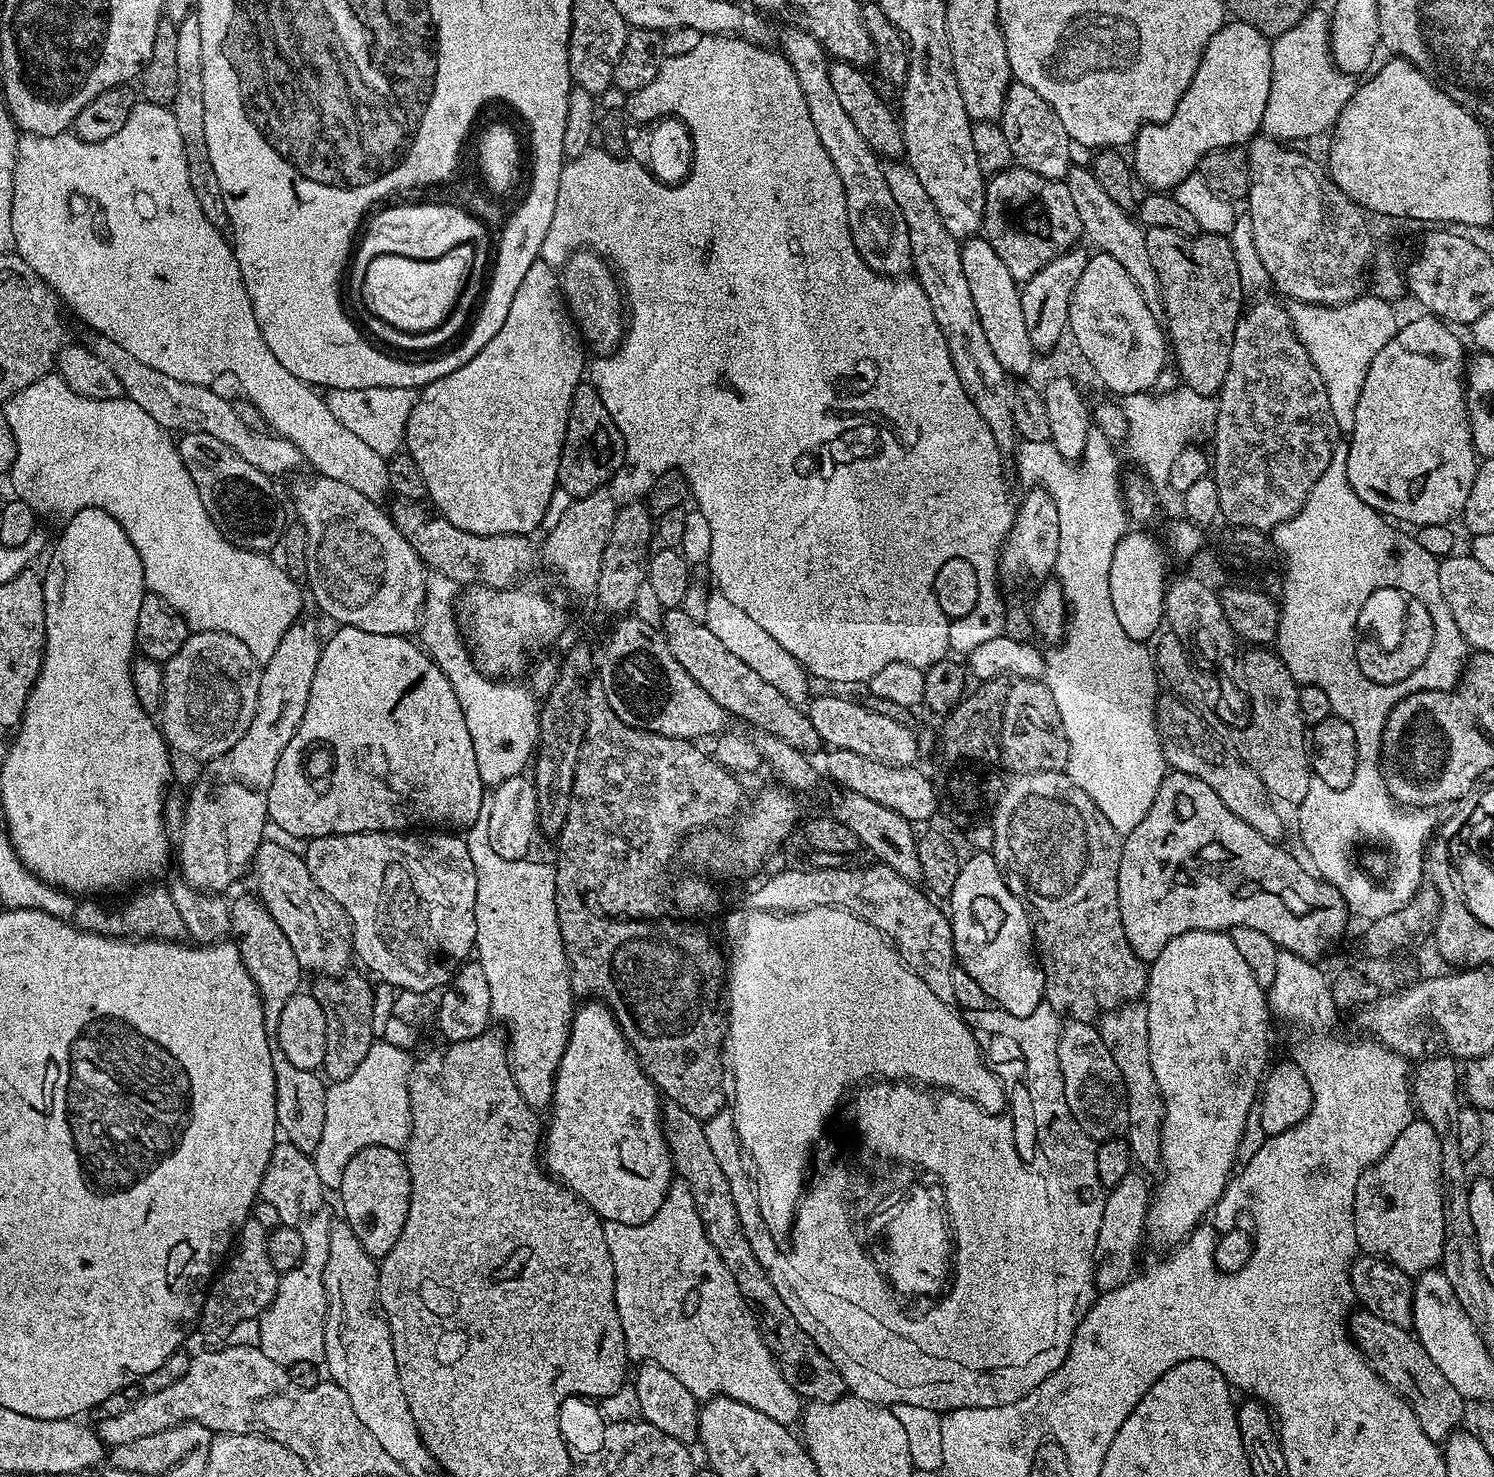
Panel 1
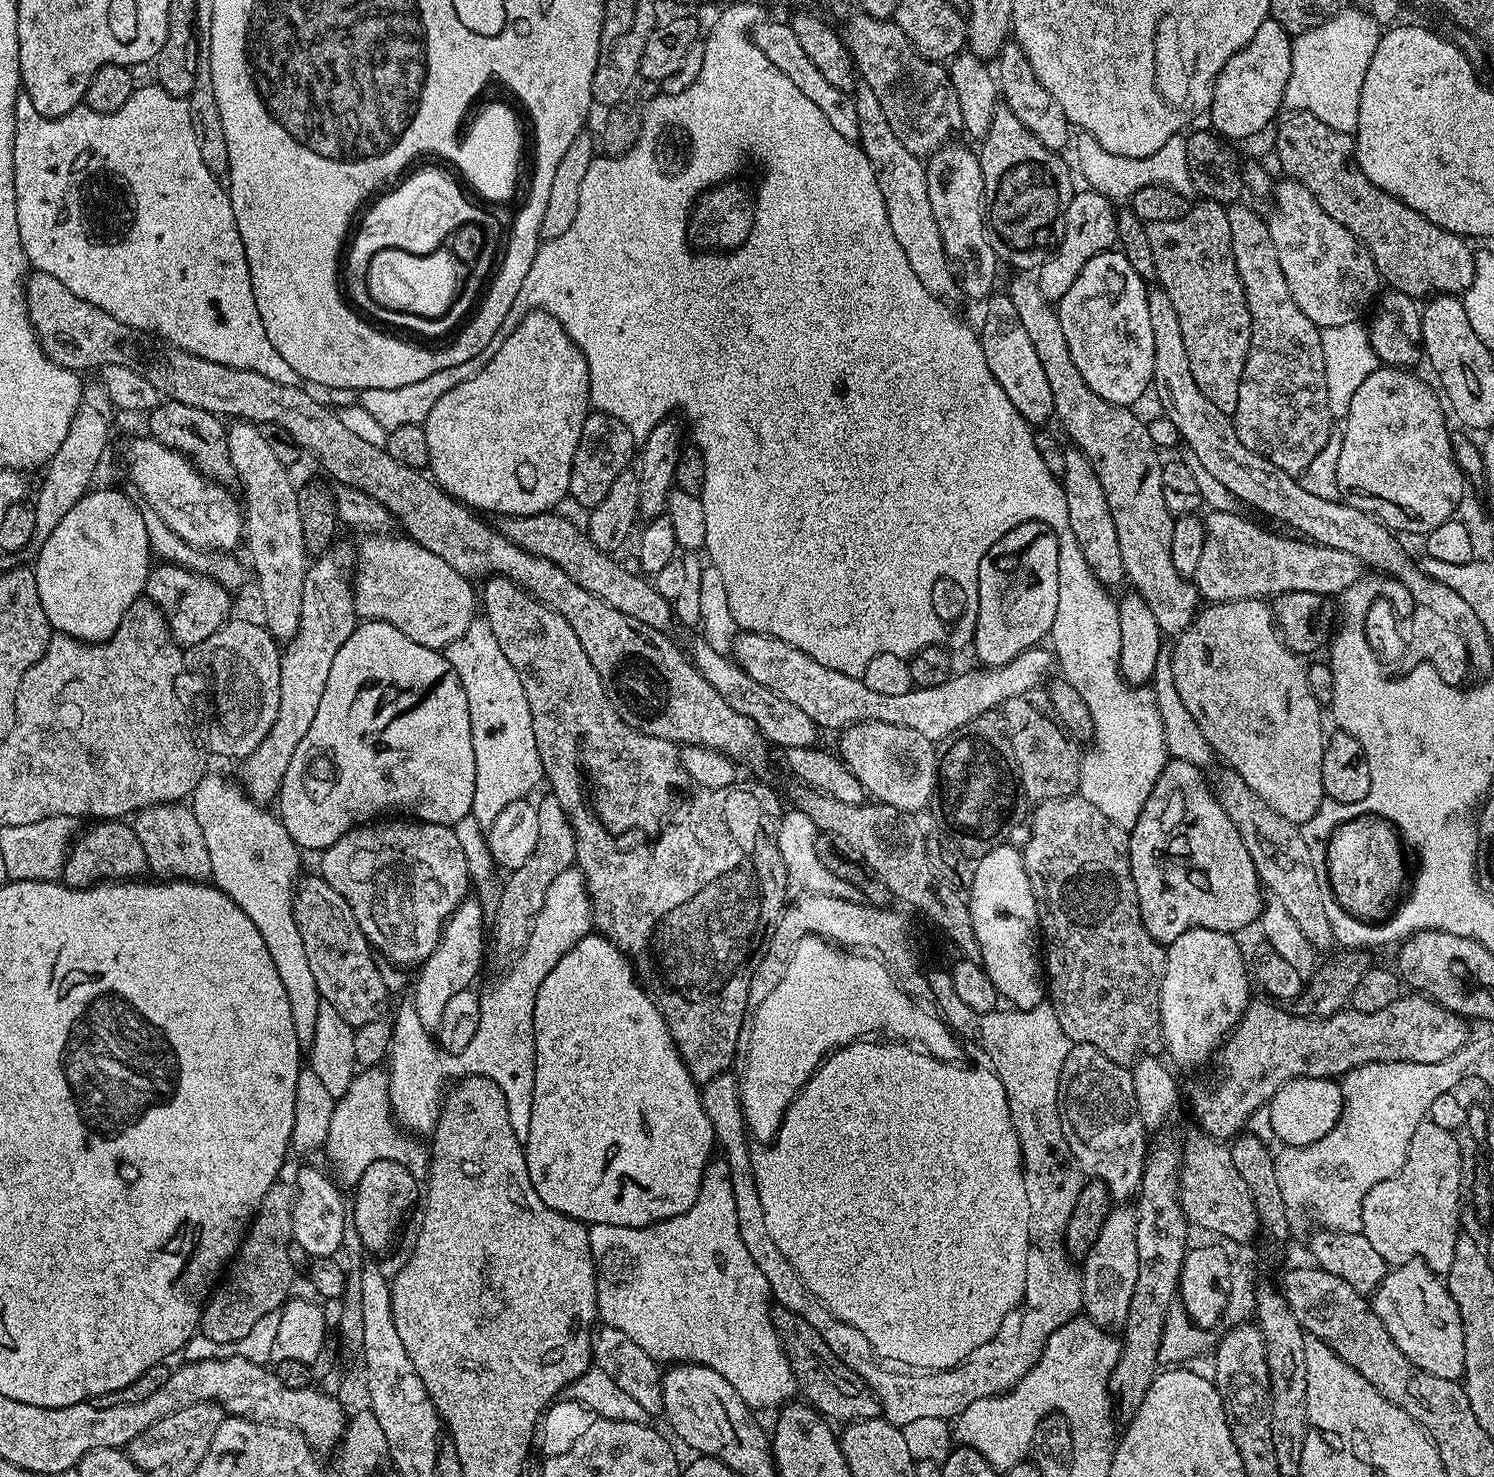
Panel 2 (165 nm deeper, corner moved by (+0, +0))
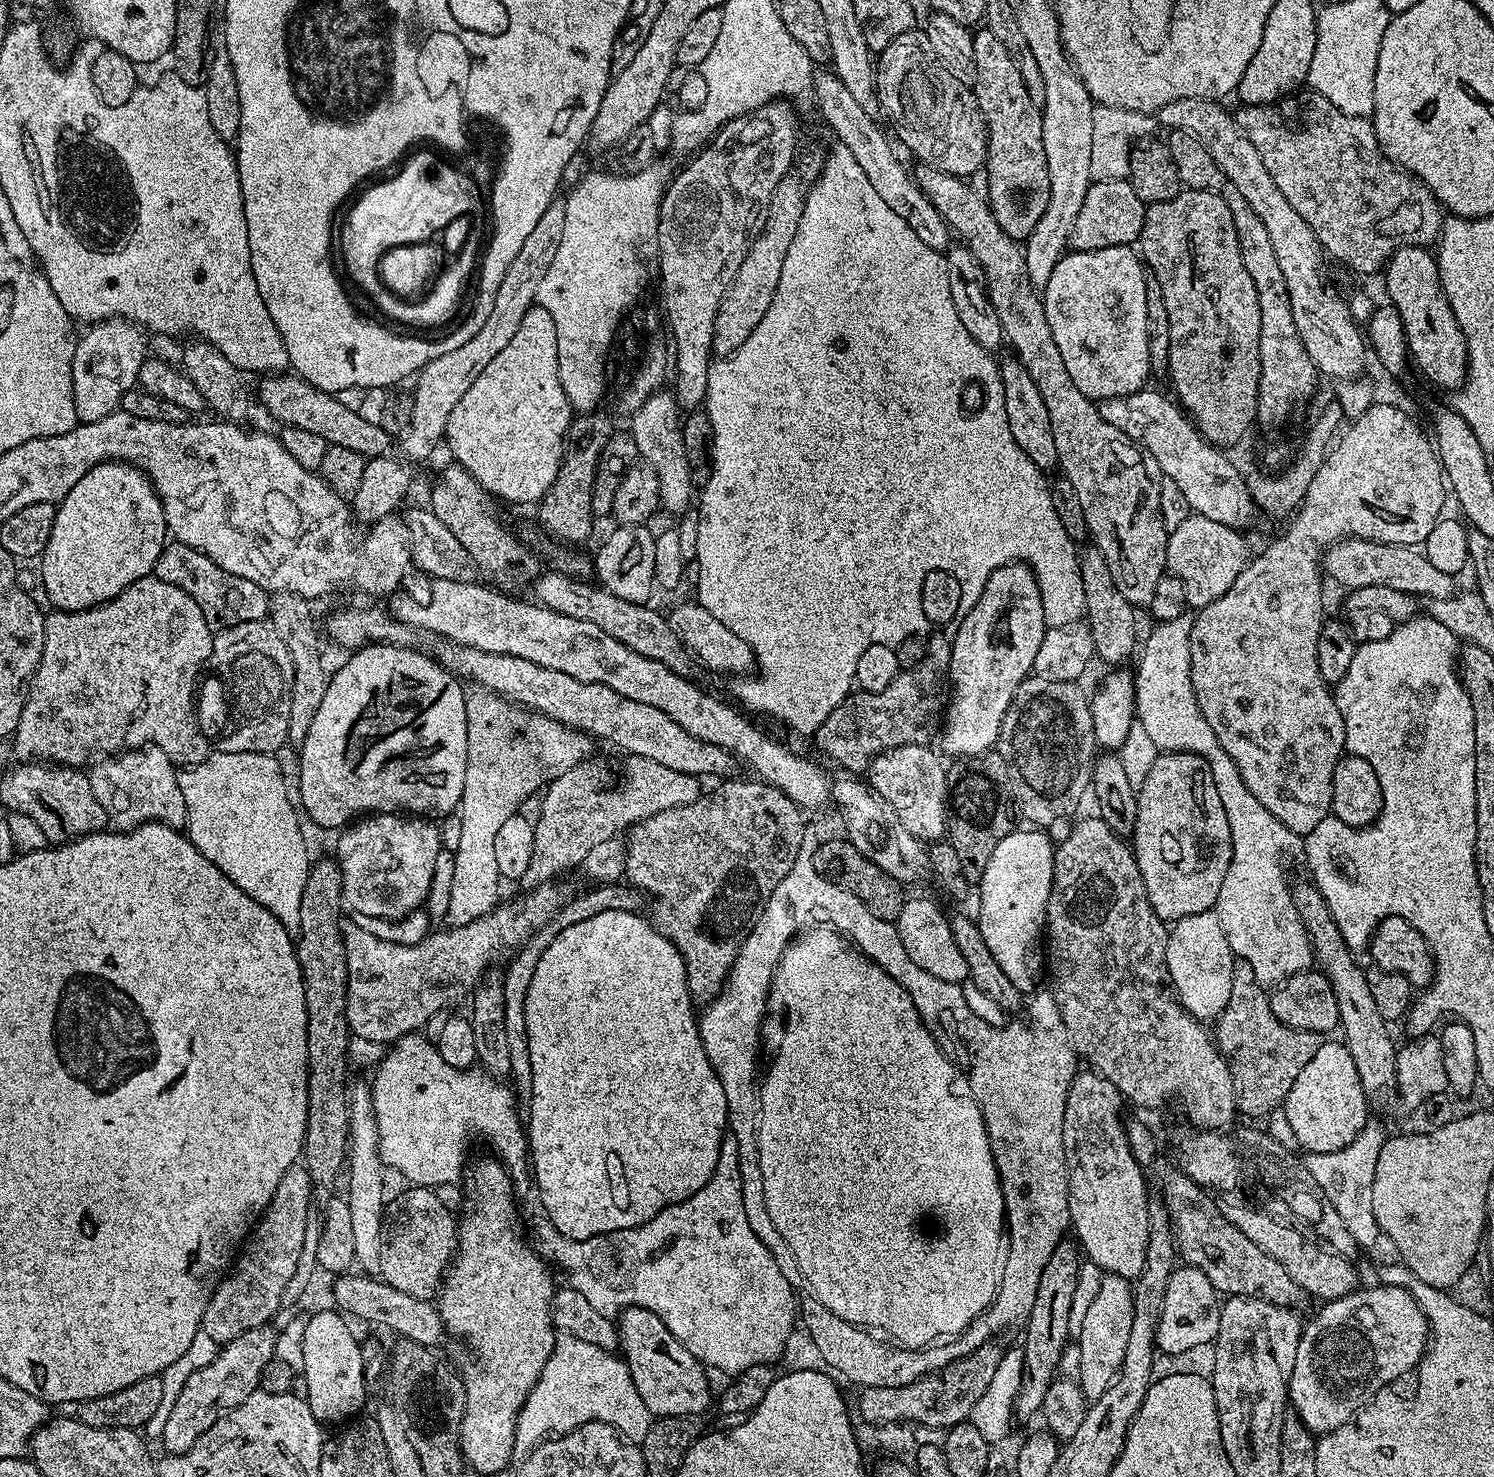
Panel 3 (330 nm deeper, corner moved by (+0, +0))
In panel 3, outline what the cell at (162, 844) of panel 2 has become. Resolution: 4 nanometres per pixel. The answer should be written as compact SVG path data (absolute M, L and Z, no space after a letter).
M149 744L105 755L97 759L87 773L90 786L94 786L94 798L98 798L102 810L106 810L109 821L117 829L131 830L143 824L165 824L183 829L187 825L186 798L182 798L177 765L158 746Z

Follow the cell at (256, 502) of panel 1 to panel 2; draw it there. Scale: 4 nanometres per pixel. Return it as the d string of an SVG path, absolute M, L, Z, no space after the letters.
M164 400L153 412L147 413L146 420L147 435L187 456L203 476L209 476L216 483L225 486L231 485L230 482L237 479L236 470L230 460L228 430L221 417L198 406L186 406L177 400Z

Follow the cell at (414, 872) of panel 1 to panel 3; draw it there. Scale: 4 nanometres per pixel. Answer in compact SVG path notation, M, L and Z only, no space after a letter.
M372 814L349 823L339 833L334 859L342 874L342 900L349 909L373 918L401 921L417 911L433 891L436 863L440 860L440 832L428 818L413 818L408 814Z

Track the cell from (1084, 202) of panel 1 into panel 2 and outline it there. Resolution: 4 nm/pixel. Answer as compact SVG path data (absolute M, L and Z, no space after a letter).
M1152 288L1148 291L1148 305L1150 306L1150 327L1154 334L1152 383L1154 393L1156 392L1156 400L1160 403L1161 410L1168 415L1169 422L1176 427L1177 434L1188 443L1188 448L1192 451L1193 458L1200 463L1201 470L1210 479L1217 480L1230 495L1237 496L1242 503L1249 504L1250 507L1257 508L1258 511L1265 512L1266 515L1273 516L1274 519L1281 520L1284 524L1289 524L1296 531L1293 533L1299 534L1311 543L1344 550L1358 558L1365 567L1370 566L1374 568L1372 570L1403 582L1410 590L1417 609L1428 604L1428 600L1440 600L1440 612L1444 612L1444 616L1456 616L1456 624L1460 624L1460 612L1456 612L1456 604L1452 604L1452 600L1458 600L1461 595L1450 590L1446 585L1425 576L1423 569L1411 560L1397 538L1374 518L1375 515L1360 511L1357 507L1345 504L1339 499L1328 500L1315 497L1308 490L1302 490L1297 477L1286 474L1285 470L1274 466L1274 463L1268 461L1265 456L1261 456L1254 450L1248 450L1242 444L1236 433L1233 417L1229 413L1218 410L1218 406L1214 406L1214 402L1210 402L1210 398L1206 398L1206 394L1202 394L1202 390L1198 390L1198 382L1194 382L1194 374L1190 370L1190 357L1186 354L1186 341L1182 339L1182 326L1178 326L1178 314L1174 310L1174 302L1170 302L1170 298L1163 292L1163 289Z

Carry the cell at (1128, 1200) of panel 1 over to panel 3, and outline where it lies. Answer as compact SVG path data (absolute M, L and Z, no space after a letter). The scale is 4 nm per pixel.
M1104 1274L1101 1278L1101 1286L1094 1302L1087 1307L1086 1318L1083 1319L1078 1331L1078 1347L1080 1350L1080 1371L1078 1383L1089 1401L1097 1400L1112 1385L1116 1375L1120 1372L1122 1358L1126 1358L1126 1342L1130 1342L1130 1326L1134 1326L1134 1288L1129 1281L1121 1276Z

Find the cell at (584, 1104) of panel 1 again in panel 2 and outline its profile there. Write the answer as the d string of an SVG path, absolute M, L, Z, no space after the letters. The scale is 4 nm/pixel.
M589 934L583 936L560 959L558 966L546 974L542 986L538 986L538 998L534 1002L534 1042L536 1043L536 1069L534 1070L534 1110L530 1110L530 1134L526 1141L526 1166L530 1182L554 1210L580 1221L585 1226L609 1224L610 1226L630 1226L645 1228L659 1220L669 1220L678 1214L686 1214L698 1198L702 1186L704 1167L713 1155L714 1137L710 1118L706 1118L704 1103L700 1101L701 1089L686 1070L684 1060L676 1048L668 1024L662 1013L656 1009L651 996L644 991L629 959L614 947L605 936Z

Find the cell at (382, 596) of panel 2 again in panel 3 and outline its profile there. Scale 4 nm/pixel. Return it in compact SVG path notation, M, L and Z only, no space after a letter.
M433 579L428 604L412 596L396 594L391 597L390 611L421 633L442 636L462 647L476 647L495 655L517 656L540 667L561 671L584 683L601 683L618 694L637 702L646 703L668 714L688 734L725 748L741 761L752 764L757 777L765 784L773 784L786 794L801 810L820 808L829 803L832 780L812 760L791 752L760 728L755 728L739 707L719 704L708 692L691 684L688 676L679 676L662 662L654 662L632 648L627 648L618 638L610 638L602 626L570 618L535 602L527 604L507 596L507 591L497 590L487 583L446 582Z

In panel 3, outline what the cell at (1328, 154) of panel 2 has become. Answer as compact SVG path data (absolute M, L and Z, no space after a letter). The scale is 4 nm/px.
M1311 90L1285 96L1273 104L1245 104L1237 109L1234 115L1238 126L1254 142L1270 178L1282 190L1286 202L1306 218L1306 226L1314 230L1321 249L1331 259L1333 256L1346 267L1372 276L1387 265L1397 248L1428 248L1439 241L1446 219L1439 202L1422 181L1384 156L1369 117L1342 114L1334 102Z

